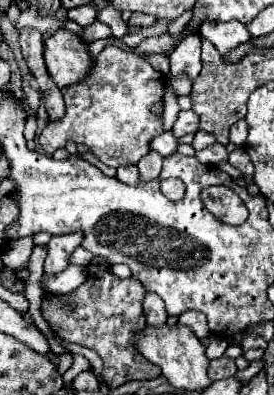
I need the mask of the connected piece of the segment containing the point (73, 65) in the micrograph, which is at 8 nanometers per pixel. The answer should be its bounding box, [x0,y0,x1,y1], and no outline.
[44,29,92,89]

